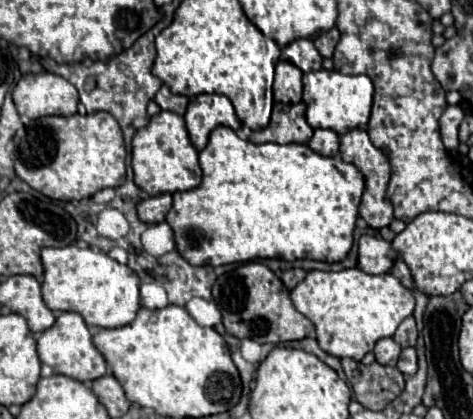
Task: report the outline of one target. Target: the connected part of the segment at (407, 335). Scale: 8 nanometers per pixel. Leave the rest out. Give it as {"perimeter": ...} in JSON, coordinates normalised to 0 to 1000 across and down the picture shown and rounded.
{"perimeter":[[[863,754],[837,788],[837,797],[829,802],[837,821],[846,821],[850,831],[863,831],[863,826],[879,826],[879,807],[884,807],[884,792],[879,792],[879,768],[871,754]]]}

